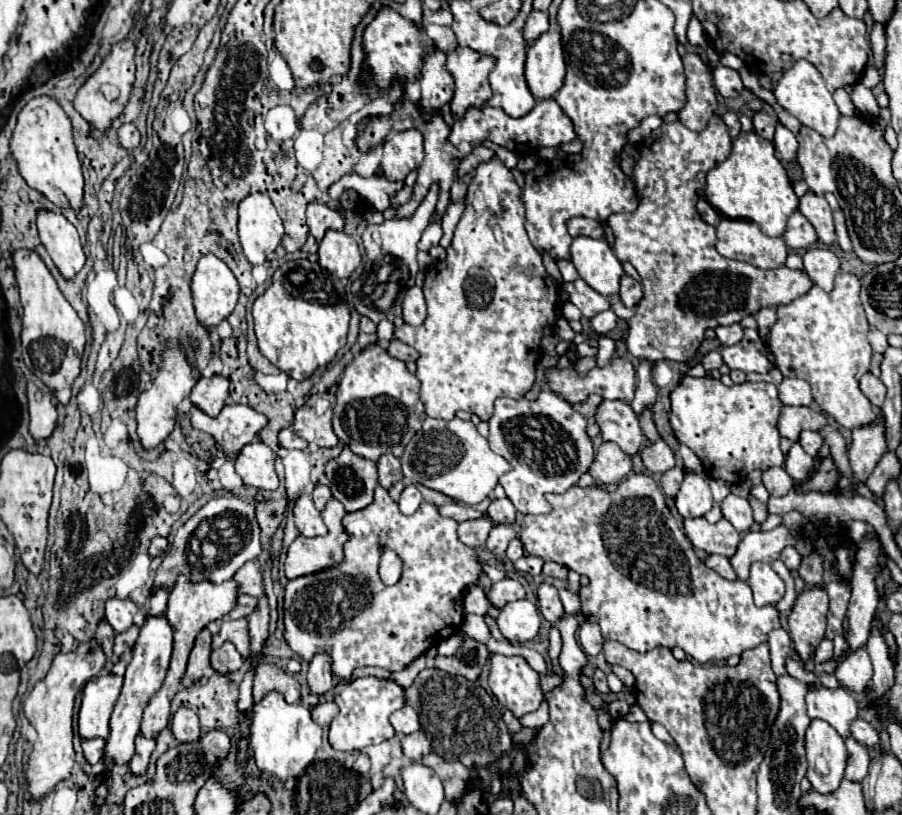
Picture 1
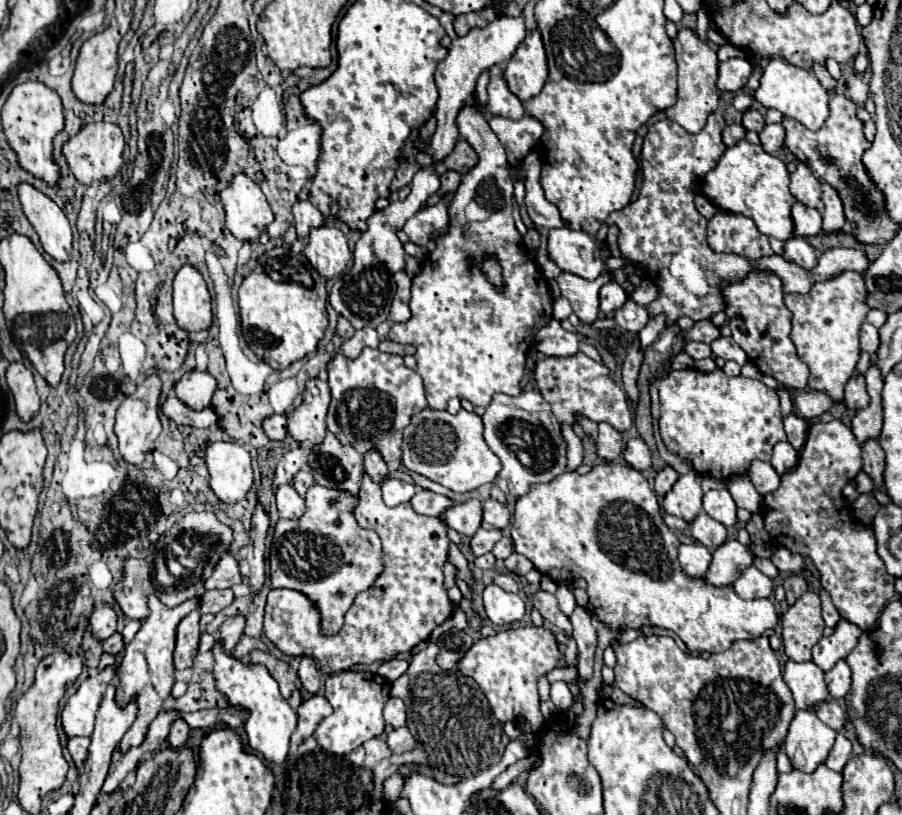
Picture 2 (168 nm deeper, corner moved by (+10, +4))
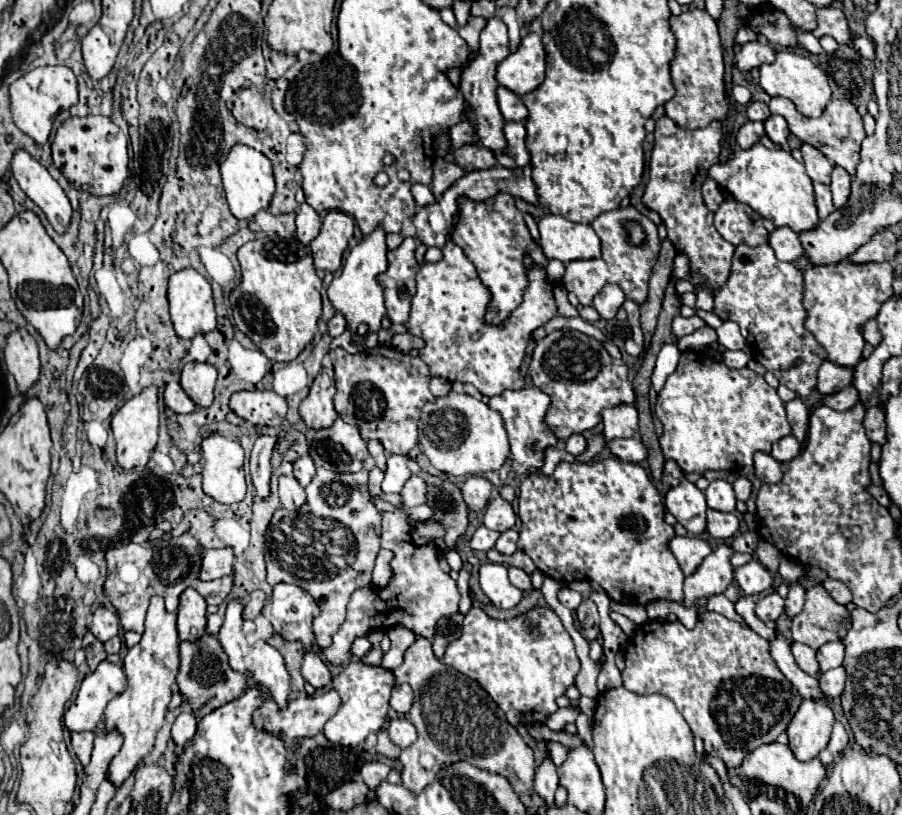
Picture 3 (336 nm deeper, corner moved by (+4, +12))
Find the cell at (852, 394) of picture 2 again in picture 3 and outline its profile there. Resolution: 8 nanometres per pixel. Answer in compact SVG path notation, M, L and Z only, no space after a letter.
M854 384L842 388L842 392L836 392L834 396L824 396L824 404L834 408L834 410L840 410L840 412L854 408L858 402L860 402L860 394L858 394Z

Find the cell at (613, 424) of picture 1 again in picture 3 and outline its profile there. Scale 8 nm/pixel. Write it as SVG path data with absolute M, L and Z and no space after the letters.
M556 330L548 334L546 338L542 338L536 344L534 354L532 354L530 376L532 376L532 382L552 398L550 412L546 414L546 422L550 424L550 428L554 428L554 432L558 432L560 440L568 440L572 434L582 434L584 430L592 430L602 420L600 412L604 408L614 408L620 404L634 404L634 398L636 398L632 384L628 382L628 368L624 360L612 358L604 350L602 342L576 330Z

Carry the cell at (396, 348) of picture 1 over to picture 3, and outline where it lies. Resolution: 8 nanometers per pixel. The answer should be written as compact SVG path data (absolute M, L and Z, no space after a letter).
M394 334L392 346L398 348L400 352L410 352L412 350L412 336L410 334Z

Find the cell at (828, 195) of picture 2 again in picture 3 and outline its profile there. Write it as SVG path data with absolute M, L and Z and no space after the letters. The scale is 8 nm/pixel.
M836 166L834 172L832 172L832 184L830 184L836 210L840 210L848 202L848 198L850 198L850 184L852 184L850 174L844 168Z

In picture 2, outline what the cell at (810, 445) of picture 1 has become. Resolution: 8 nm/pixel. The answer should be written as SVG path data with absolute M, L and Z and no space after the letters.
M788 414L784 418L784 430L786 430L786 436L788 436L788 442L800 450L804 446L804 440L806 440L806 430L808 430L808 424L804 418L796 416L796 414Z

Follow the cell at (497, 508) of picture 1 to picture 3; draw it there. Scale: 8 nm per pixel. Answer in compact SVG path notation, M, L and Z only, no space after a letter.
M494 496L488 506L486 506L486 514L484 514L484 526L490 530L510 530L516 524L516 514L510 506L510 502L506 502L502 496Z

